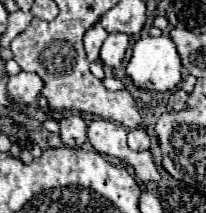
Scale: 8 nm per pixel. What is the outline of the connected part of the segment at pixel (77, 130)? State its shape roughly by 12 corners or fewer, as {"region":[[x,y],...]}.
{"region":[[80,114],[60,120],[60,138],[82,148],[88,126]]}

